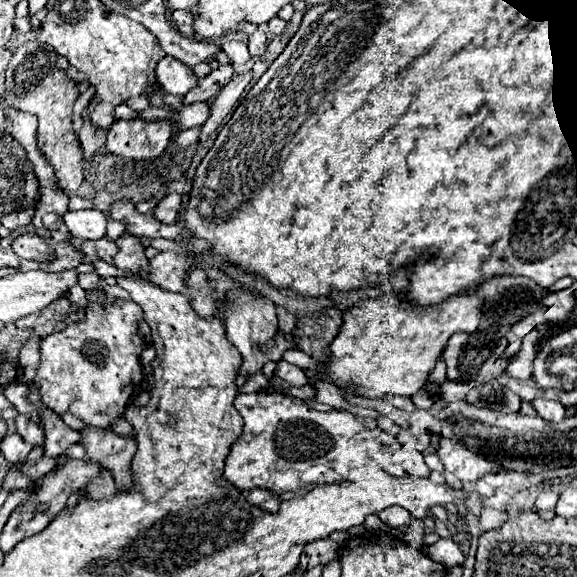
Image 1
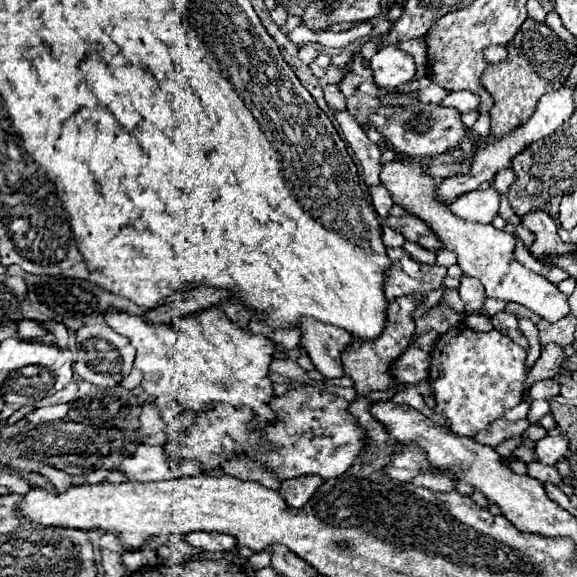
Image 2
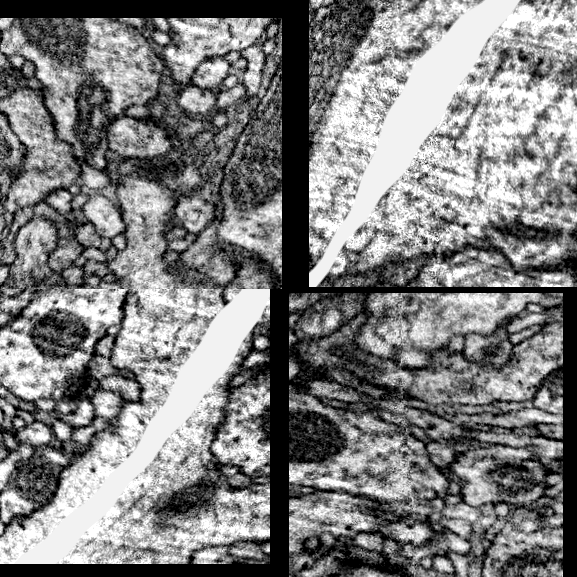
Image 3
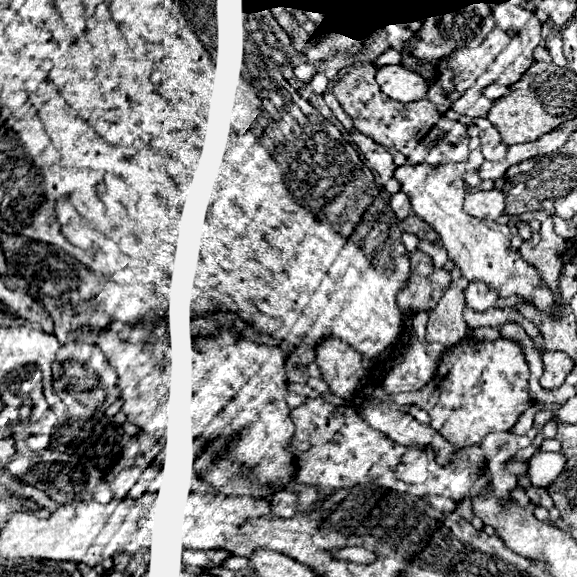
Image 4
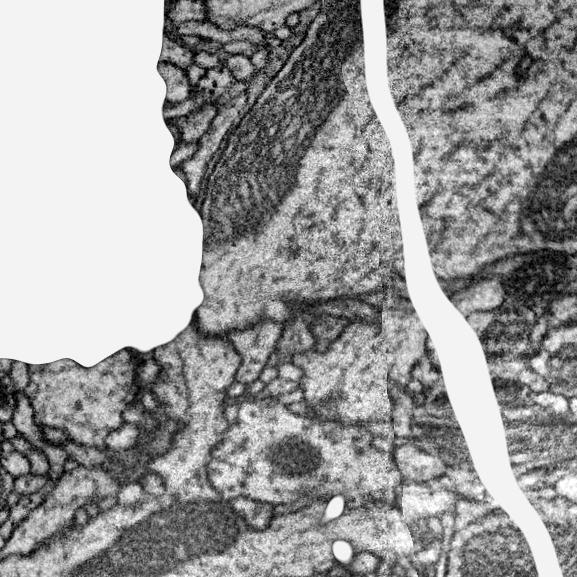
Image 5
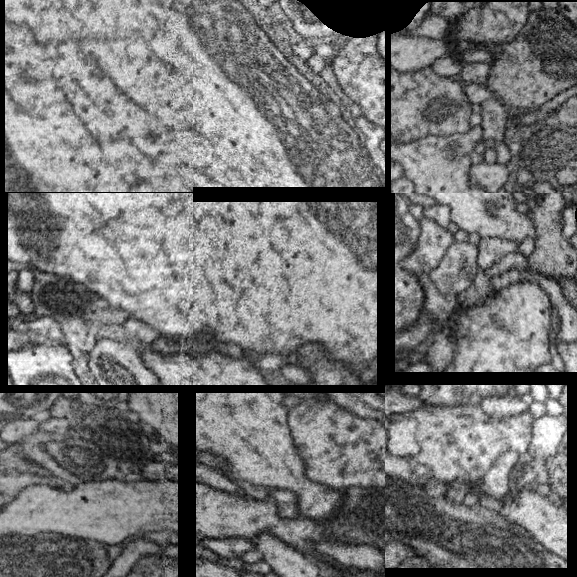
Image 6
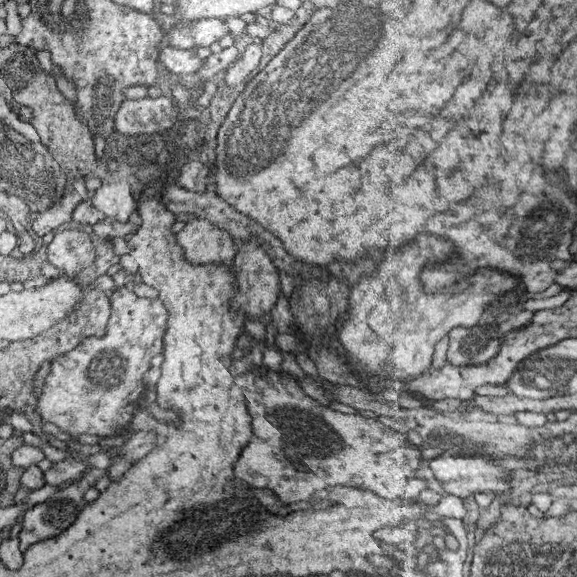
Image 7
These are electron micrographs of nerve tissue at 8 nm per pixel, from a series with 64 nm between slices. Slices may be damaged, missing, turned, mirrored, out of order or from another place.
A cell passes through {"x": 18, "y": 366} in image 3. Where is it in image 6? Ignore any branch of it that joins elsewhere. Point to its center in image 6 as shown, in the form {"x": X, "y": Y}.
{"x": 494, "y": 345}

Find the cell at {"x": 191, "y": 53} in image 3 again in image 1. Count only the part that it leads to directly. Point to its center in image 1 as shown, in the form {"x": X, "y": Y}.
{"x": 221, "y": 8}

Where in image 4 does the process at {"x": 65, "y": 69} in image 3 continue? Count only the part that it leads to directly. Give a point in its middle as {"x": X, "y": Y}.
{"x": 506, "y": 53}

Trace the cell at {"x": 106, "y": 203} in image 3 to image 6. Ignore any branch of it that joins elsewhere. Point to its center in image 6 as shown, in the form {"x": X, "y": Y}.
{"x": 493, "y": 176}

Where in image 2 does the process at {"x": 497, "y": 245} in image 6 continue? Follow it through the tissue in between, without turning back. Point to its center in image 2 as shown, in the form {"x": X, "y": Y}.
{"x": 471, "y": 291}

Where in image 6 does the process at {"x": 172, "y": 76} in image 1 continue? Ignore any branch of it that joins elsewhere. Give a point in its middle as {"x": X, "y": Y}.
{"x": 407, "y": 53}

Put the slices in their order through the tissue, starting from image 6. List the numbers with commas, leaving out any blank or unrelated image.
6, 4, 2, 5, 1, 7, 3

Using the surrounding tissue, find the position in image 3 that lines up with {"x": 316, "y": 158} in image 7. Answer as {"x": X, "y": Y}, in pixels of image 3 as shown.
{"x": 341, "y": 167}

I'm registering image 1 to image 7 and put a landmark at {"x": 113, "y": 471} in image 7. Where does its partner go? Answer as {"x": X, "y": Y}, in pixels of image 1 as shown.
{"x": 97, "y": 468}

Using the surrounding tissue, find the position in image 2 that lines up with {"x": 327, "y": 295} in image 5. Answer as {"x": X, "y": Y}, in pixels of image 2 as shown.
{"x": 248, "y": 282}

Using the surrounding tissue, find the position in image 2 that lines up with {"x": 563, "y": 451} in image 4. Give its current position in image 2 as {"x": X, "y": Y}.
{"x": 565, "y": 434}

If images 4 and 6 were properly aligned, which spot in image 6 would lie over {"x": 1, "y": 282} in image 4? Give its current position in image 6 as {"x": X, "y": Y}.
{"x": 21, "y": 309}

